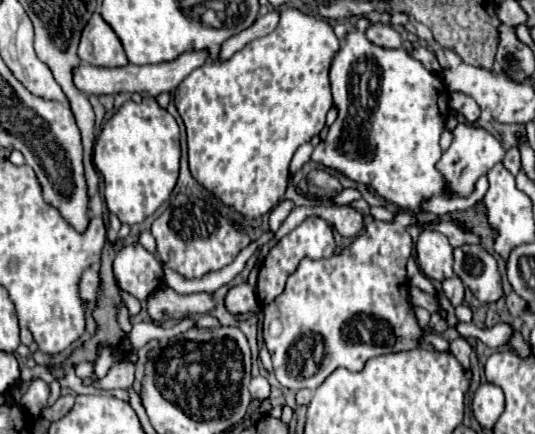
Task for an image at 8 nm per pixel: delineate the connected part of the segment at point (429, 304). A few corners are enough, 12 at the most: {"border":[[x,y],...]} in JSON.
{"border":[[410,286],[414,306],[428,312],[438,310],[438,302],[428,292]]}

